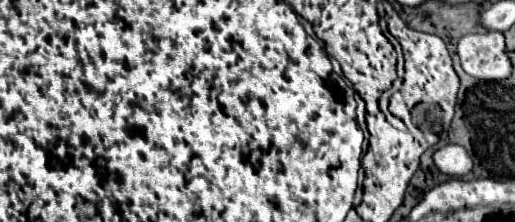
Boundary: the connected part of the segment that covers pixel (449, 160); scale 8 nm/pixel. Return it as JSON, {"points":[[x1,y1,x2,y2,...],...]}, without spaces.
{"points":[[456,145,456,147,440,147,434,153,434,163,442,173,452,175,452,177,462,177,462,175,470,173,472,167,474,167,470,153,460,145]]}

